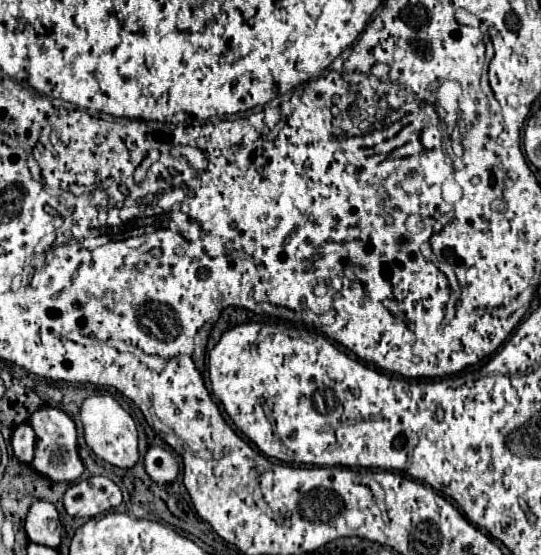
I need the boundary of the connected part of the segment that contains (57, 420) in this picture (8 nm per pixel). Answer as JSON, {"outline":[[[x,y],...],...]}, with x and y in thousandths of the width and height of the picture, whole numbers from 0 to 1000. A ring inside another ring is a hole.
{"outline":[[[78,735],[70,742],[59,746],[55,753],[55,768],[65,778],[65,809],[63,809],[63,832],[57,841],[70,847],[74,854],[85,854],[92,865],[104,868],[122,868],[122,865],[140,865],[152,858],[155,850],[155,836],[144,822],[144,800],[140,800],[140,768],[133,760],[133,753],[126,746],[118,746],[107,735]],[[122,818],[122,832],[104,829],[104,822],[118,822]]]}

